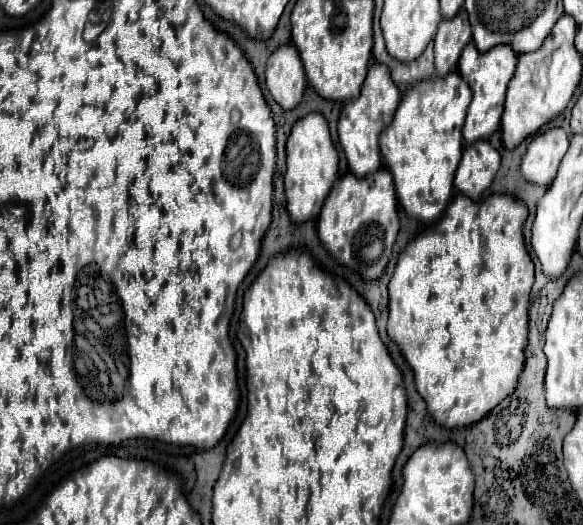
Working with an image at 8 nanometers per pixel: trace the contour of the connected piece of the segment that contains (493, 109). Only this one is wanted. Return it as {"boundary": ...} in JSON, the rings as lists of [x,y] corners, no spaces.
{"boundary":[[[470,41],[470,45],[466,45],[466,49],[462,51],[462,57],[458,63],[458,73],[472,89],[472,103],[468,107],[466,123],[462,129],[464,141],[468,145],[470,145],[470,141],[486,141],[500,127],[500,119],[504,113],[506,87],[514,75],[514,69],[516,69],[516,53],[512,51],[510,45],[496,45],[494,49],[480,53],[476,49],[476,45]]]}

